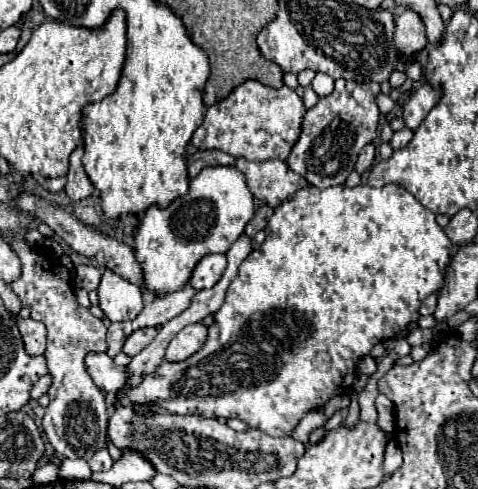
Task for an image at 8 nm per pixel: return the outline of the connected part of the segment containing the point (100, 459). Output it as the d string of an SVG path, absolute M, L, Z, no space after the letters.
M99 449L99 451L91 457L91 461L89 461L91 471L109 471L111 465L113 465L113 461L111 461L107 449Z

